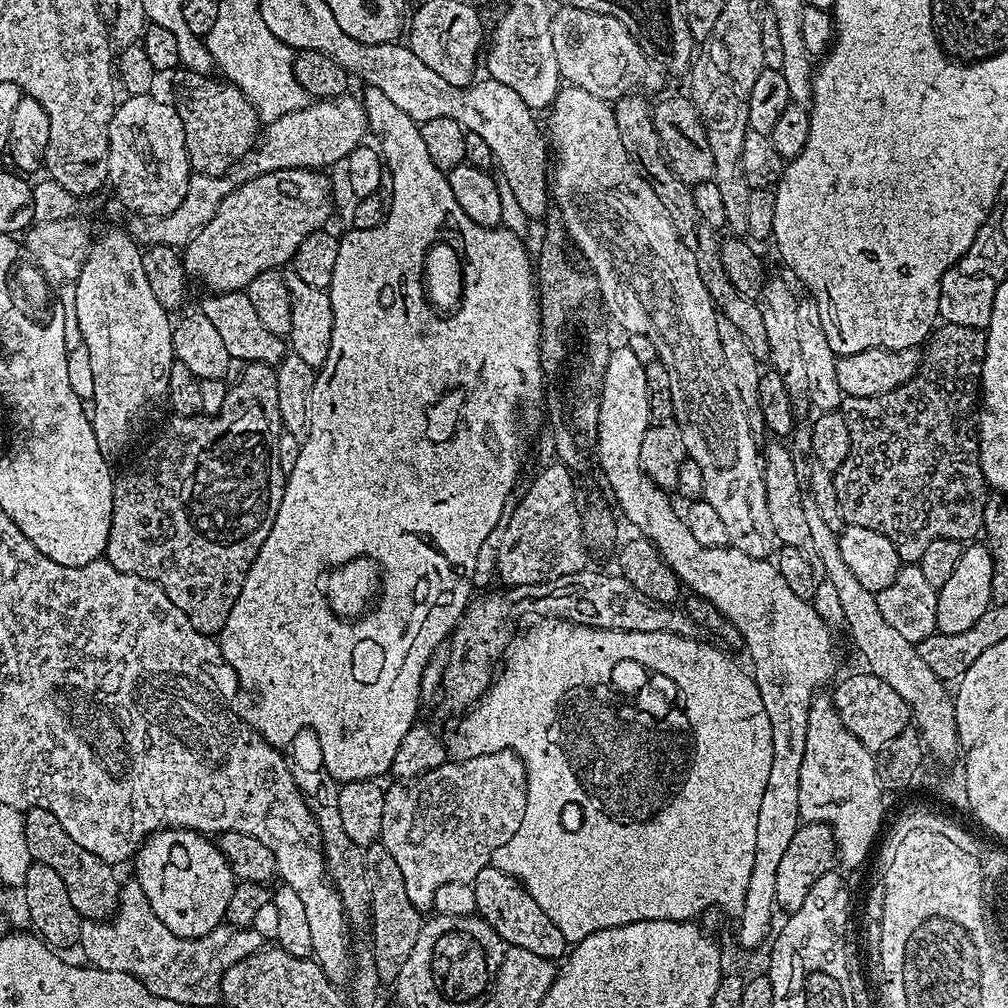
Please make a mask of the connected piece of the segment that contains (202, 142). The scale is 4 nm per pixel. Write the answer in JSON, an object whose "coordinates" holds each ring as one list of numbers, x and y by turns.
{"coordinates":[[181,67,171,73,172,92,176,113,182,118,182,130,186,130,186,154,188,163,193,173,201,172,207,176,223,176,232,171,236,163,244,155,255,148,258,137,262,132,262,121,256,107,242,94,242,90,231,82,223,79,215,80,215,75,206,72,192,72,188,68]]}

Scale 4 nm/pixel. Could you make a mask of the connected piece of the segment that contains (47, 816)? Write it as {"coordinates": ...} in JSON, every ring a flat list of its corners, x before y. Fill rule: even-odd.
{"coordinates":[[30,808,23,813,26,843,33,861,50,866,70,894,70,903,84,920,106,920,116,911,120,901,121,877,116,877,117,869,106,863,98,854,78,846,70,834,66,834,62,822,50,814,50,810]]}

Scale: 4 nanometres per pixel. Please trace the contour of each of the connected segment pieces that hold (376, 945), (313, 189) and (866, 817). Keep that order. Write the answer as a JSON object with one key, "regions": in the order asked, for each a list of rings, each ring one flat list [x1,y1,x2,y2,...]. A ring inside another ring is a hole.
{"regions":[[[382,843,371,844,364,849,366,862,366,878,372,887,372,907,370,909,370,929,372,928,372,964,376,979,381,985,395,985,398,974,402,974,402,965,410,958,410,950,414,950,414,942,418,942,418,934,422,923,422,914,410,902,406,895,406,878,402,878,402,870,398,870,398,862,390,858,390,850]],[[287,168,262,174,239,185,218,206,218,210,202,230,183,249,184,268,193,281,201,280,209,293,238,292,247,289,254,278,263,272,280,270,291,261,293,254,310,238,321,231,332,212,332,196,328,193,328,180,311,168]],[[824,694,813,695,806,718,806,750,802,754,802,770,798,777,798,810,803,823,830,826,836,839,839,863,844,863,848,868,856,868,867,858,868,851,880,832,886,792,881,788,878,774,875,773,873,752,862,746,862,742,843,725,833,697,820,695]]]}

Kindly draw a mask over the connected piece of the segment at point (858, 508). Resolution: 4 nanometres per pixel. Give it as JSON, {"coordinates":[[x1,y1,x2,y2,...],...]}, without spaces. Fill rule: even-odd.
{"coordinates":[[941,323,923,345,920,368,914,374,914,378,910,378,910,382,870,398,844,396,841,399,839,411,843,412,846,418,846,426,850,426,850,454,846,454,846,462,842,462,842,466,832,477,834,490,838,494,840,513,844,515,845,524,866,526,866,530,878,530,878,534,886,534,886,538,894,542,894,550,898,550,904,564,916,564,920,561,922,553,926,551,926,546,930,546,930,542,938,538,968,542,981,535,982,510,986,510,986,498,990,495,988,483,980,469,980,429,978,427,980,375,987,341,987,335,979,328]]}

